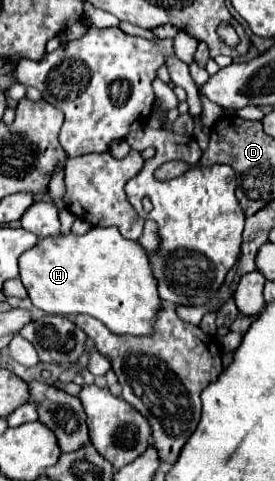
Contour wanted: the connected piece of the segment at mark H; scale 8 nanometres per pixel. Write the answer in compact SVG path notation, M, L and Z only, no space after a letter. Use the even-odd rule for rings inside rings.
M91 228L83 236L57 236L43 238L31 250L19 258L21 282L33 302L33 306L49 314L89 314L101 320L113 334L149 336L155 330L155 320L161 310L161 298L157 298L157 280L149 268L149 252L129 238L123 238L117 228Z

